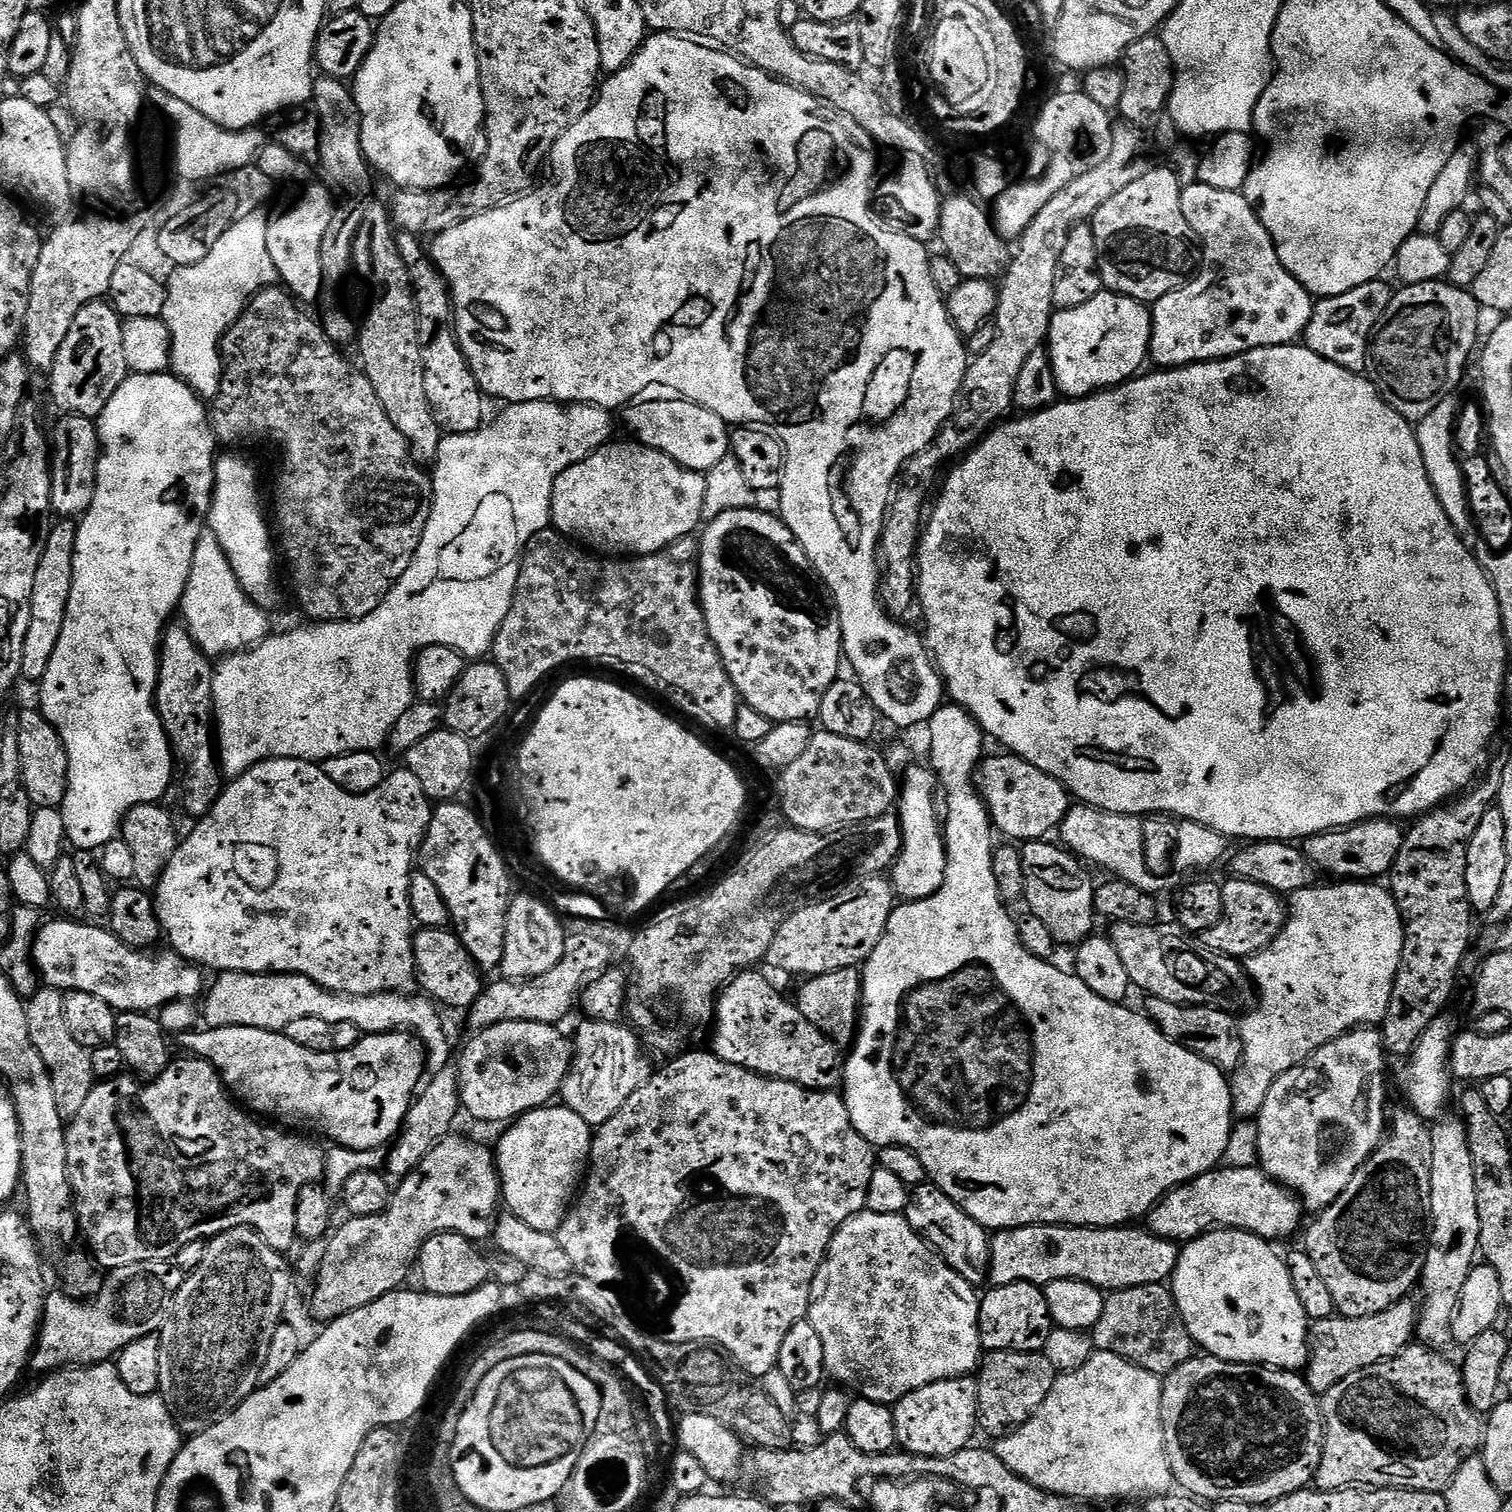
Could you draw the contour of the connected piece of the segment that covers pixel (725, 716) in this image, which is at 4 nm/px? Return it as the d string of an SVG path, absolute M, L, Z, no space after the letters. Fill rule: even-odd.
M555 527L544 528L534 538L530 538L528 547L520 557L520 573L514 590L514 598L502 626L492 643L491 659L506 674L506 686L510 686L513 701L520 702L523 696L528 696L536 688L539 680L544 680L555 668L563 664L572 664L575 660L613 660L616 664L628 668L628 672L640 684L645 684L652 692L665 696L672 704L677 704L688 716L693 716L704 728L725 728L731 730L736 721L736 711L742 703L740 695L736 693L734 682L730 682L730 674L726 674L722 658L714 646L708 633L704 611L700 605L700 589L698 587L698 565L700 563L700 541L695 535L684 536L678 542L666 546L664 551L656 552L652 556L638 556L635 558L601 558L596 554L589 554L581 550L569 537L557 532Z

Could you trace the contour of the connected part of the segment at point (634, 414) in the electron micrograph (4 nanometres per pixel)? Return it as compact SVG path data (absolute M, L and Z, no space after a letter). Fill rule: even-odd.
M683 398L648 399L631 403L622 412L625 426L644 447L658 450L683 468L701 474L706 474L714 466L718 466L722 458L730 455L730 426L725 420L718 418L714 410L706 410L706 406L698 406L693 400Z

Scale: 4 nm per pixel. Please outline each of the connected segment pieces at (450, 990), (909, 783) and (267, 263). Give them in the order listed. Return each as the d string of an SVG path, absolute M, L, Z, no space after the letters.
M447 927L420 928L414 936L414 951L416 953L416 979L420 984L419 991L437 1005L445 1004L448 1008L471 1009L480 996L482 987L481 969L476 967L474 958L462 946L462 942L456 937L455 931Z
M909 763L898 784L898 815L904 848L890 869L890 881L897 897L904 902L930 898L942 886L948 869L948 847L944 844L942 819L935 806L938 784L933 773L925 765L924 768Z
M261 210L237 218L230 230L226 230L226 234L222 234L218 242L214 242L214 250L210 250L210 254L206 254L202 262L185 268L177 267L173 271L176 273L166 280L168 297L162 319L168 325L168 333L172 335L170 368L201 398L215 398L220 393L220 380L224 377L222 341L232 323L242 315L253 296L257 296L264 288L273 287L280 280L278 270L274 266L274 258L270 258L270 229L266 213L267 211Z

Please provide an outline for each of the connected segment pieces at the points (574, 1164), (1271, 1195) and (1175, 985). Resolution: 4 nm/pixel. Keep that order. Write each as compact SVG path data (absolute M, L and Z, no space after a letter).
M556 1106L530 1110L511 1126L505 1127L504 1137L500 1145L495 1145L494 1155L507 1211L522 1218L526 1226L534 1226L534 1230L555 1234L574 1203L590 1163L594 1128L582 1122L574 1110L552 1107Z
M1217 1166L1164 1195L1148 1213L1146 1228L1156 1236L1177 1242L1196 1240L1218 1228L1240 1228L1266 1241L1277 1242L1301 1231L1300 1212L1301 1201L1284 1185L1269 1178L1263 1168Z
M1115 922L1111 928L1110 939L1114 950L1118 950L1118 958L1122 958L1122 966L1126 966L1128 979L1135 987L1137 984L1144 994L1154 998L1166 998L1166 1002L1215 1005L1227 992L1232 992L1233 1009L1244 1007L1247 1009L1253 1003L1254 985L1248 978L1245 965L1235 956L1224 956L1221 952L1210 950L1193 933L1187 932L1179 924Z

